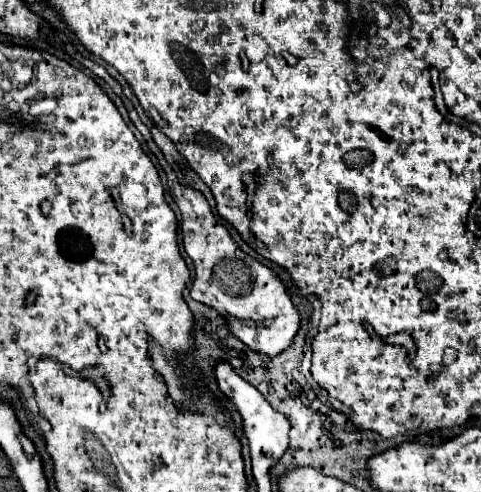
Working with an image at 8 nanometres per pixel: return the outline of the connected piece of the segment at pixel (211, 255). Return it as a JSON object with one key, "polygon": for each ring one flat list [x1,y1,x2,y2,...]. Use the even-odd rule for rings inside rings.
{"polygon":[[130,112,130,114,132,114,130,118,132,118,134,126,146,138,150,150,156,154,160,166,164,168,164,172,168,176,168,186,174,194,174,202,178,204,178,208,182,212,184,250,192,258,194,270,196,270,196,278,192,282,190,296,196,302,202,302,202,304,218,310,226,318,232,334,238,340,242,340,248,348,256,348,258,352,268,354,268,356,280,354,282,350,286,350,290,346,290,342,296,336,298,326,300,326,300,314,294,308,284,284,274,276,274,272,270,268,266,268,264,264,260,264,258,260,254,260,252,256,244,254,238,248,238,244,232,240,230,232,212,214,202,192,182,186,176,180,176,174,172,172,172,168,164,160,160,148,152,140,150,130,140,122,140,118,134,112],[216,266,218,266,218,274,214,274]]}

